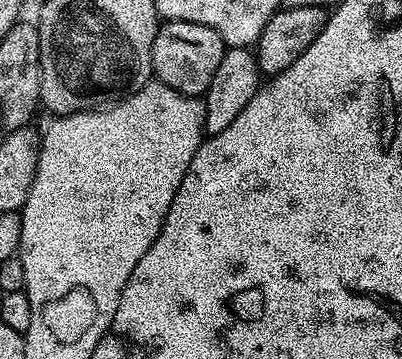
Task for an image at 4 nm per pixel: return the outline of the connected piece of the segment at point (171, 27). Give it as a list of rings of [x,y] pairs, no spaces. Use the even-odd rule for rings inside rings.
[[[182,20],[162,23],[153,43],[153,76],[184,96],[200,97],[211,86],[211,78],[215,78],[215,70],[219,70],[219,62],[223,62],[226,47],[214,28]]]

